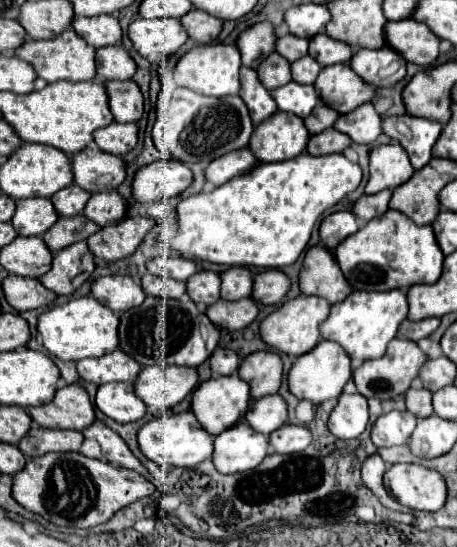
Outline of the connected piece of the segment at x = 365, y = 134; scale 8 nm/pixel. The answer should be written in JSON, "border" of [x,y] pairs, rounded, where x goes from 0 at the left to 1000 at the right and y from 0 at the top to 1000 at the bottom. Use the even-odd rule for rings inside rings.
{"border":[[[794,190],[786,201],[764,205],[759,212],[742,212],[733,238],[755,241],[781,263],[812,263],[838,241],[838,219],[816,190]]]}

